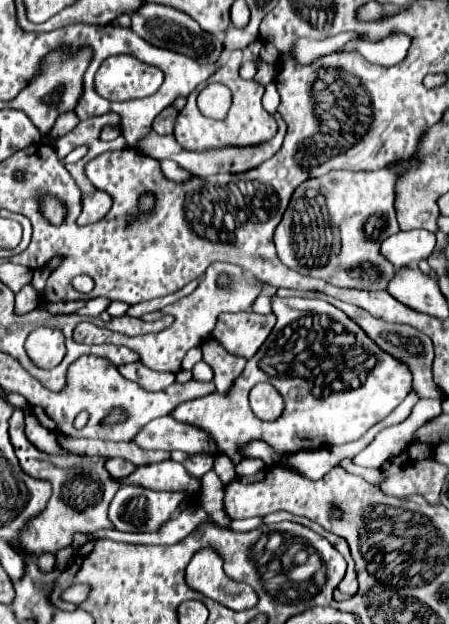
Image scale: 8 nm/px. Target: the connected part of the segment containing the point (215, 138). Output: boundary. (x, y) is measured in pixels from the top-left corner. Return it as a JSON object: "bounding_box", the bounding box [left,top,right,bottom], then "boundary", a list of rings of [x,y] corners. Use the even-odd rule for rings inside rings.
{"bounding_box":[175,50,277,152],"boundary":[[[233,50],[225,64],[203,84],[199,84],[195,92],[187,98],[187,104],[183,108],[183,112],[179,114],[177,118],[177,124],[175,124],[175,138],[177,142],[185,148],[185,150],[193,150],[193,152],[207,152],[207,150],[219,150],[219,148],[229,148],[229,146],[257,146],[261,142],[267,142],[271,140],[275,134],[277,134],[277,122],[273,118],[273,114],[269,114],[263,106],[261,106],[261,96],[263,96],[263,86],[257,84],[255,80],[243,80],[239,76],[239,66],[243,62],[243,52],[241,50]],[[209,82],[221,82],[225,86],[231,88],[233,92],[233,104],[231,104],[231,110],[227,114],[227,118],[223,122],[217,122],[217,120],[209,120],[205,118],[197,104],[195,104],[195,98],[197,94],[209,84]]]}

